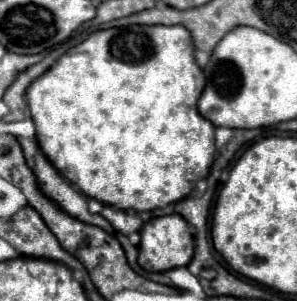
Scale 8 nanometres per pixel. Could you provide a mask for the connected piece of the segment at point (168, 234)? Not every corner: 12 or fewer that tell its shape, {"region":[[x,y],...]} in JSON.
{"region":[[180,214],[140,230],[146,272],[188,266],[194,238]]}

